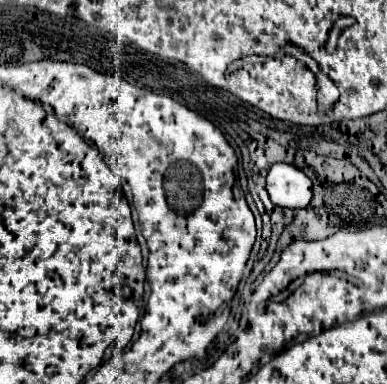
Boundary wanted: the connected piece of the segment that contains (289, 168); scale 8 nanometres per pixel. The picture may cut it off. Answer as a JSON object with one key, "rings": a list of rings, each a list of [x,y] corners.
{"rings":[[[276,163],[268,171],[268,195],[274,205],[304,209],[312,199],[312,181],[294,165]]]}

